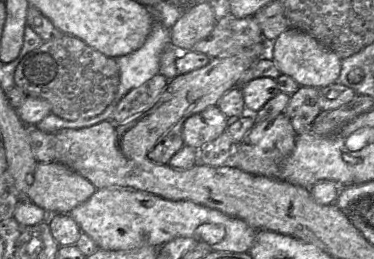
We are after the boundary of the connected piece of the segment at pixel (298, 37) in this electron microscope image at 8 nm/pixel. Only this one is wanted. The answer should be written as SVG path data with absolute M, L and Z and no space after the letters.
M287 28L271 44L269 57L281 74L291 77L298 86L322 88L336 83L342 60L309 34L295 28Z

